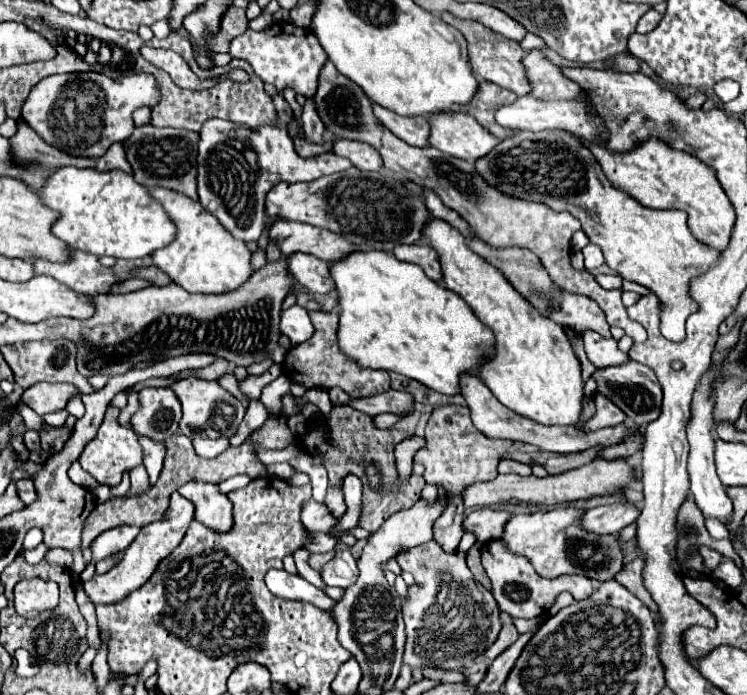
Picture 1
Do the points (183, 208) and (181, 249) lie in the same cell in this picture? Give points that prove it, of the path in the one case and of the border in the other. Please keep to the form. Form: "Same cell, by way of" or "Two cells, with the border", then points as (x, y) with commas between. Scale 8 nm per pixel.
Same cell, by way of (192, 232)

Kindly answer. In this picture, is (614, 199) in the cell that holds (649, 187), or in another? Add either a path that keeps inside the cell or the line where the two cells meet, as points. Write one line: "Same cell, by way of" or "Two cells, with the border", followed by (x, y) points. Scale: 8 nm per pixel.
Two cells, with the border (591, 150), (597, 161), (601, 164), (607, 179), (615, 187), (630, 193), (633, 199), (636, 199), (645, 207), (685, 211), (688, 215), (688, 226)

